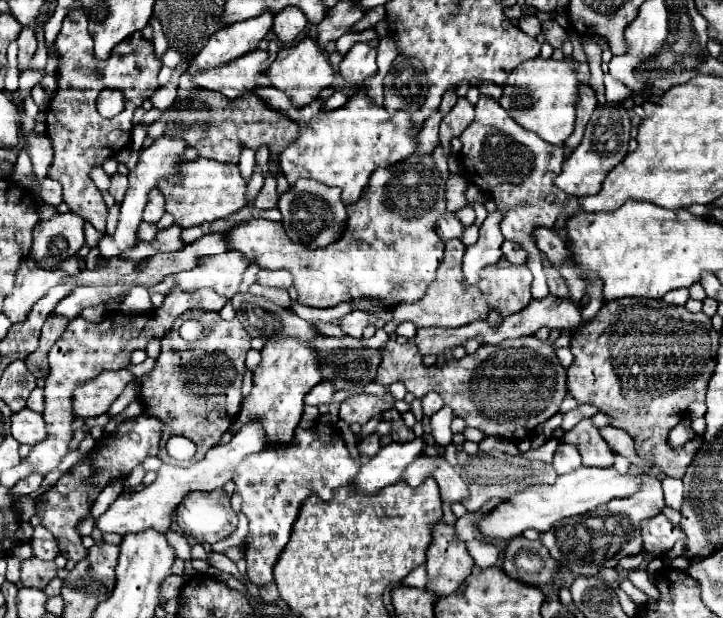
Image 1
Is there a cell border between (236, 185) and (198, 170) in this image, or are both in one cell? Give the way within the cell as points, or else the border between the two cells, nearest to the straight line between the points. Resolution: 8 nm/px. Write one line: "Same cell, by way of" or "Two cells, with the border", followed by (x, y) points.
Same cell, by way of (216, 181)

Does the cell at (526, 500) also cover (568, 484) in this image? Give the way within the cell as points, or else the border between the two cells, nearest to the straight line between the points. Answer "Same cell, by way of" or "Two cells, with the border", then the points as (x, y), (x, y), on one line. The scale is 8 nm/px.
Same cell, by way of (543, 505)

